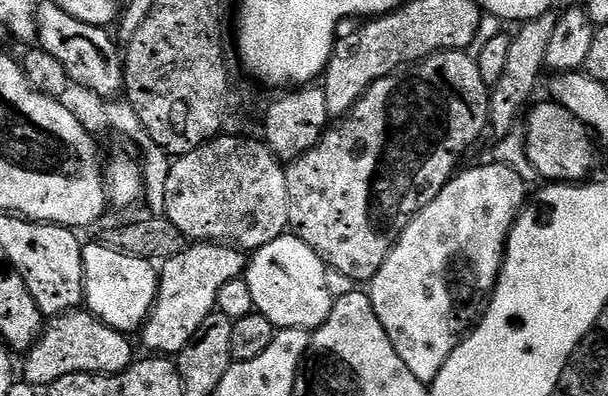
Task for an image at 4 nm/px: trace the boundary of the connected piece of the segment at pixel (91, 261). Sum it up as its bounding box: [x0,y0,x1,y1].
[83,243,159,335]

